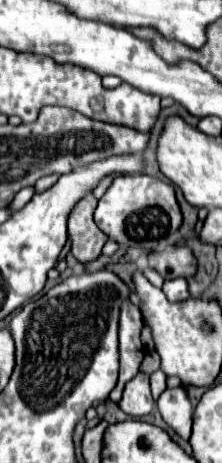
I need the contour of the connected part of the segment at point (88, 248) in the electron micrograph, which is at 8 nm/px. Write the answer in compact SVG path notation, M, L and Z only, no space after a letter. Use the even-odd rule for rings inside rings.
M90 194L82 202L78 202L76 210L72 210L68 218L68 234L72 238L72 254L80 262L92 262L100 256L106 234L92 220L92 212L96 208L96 200Z

